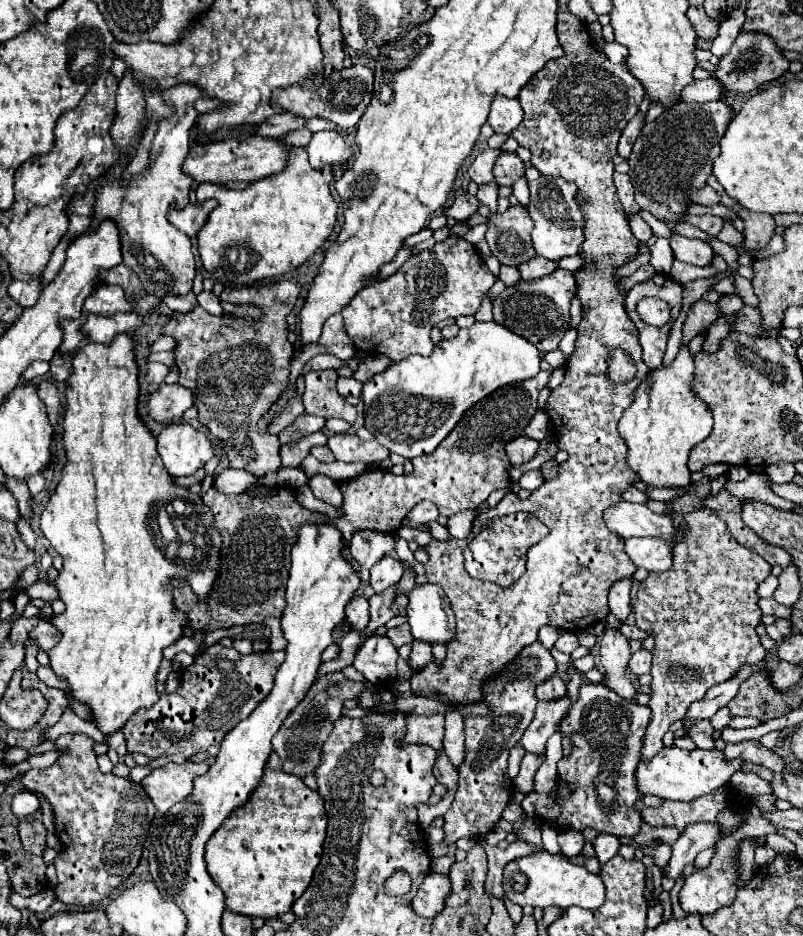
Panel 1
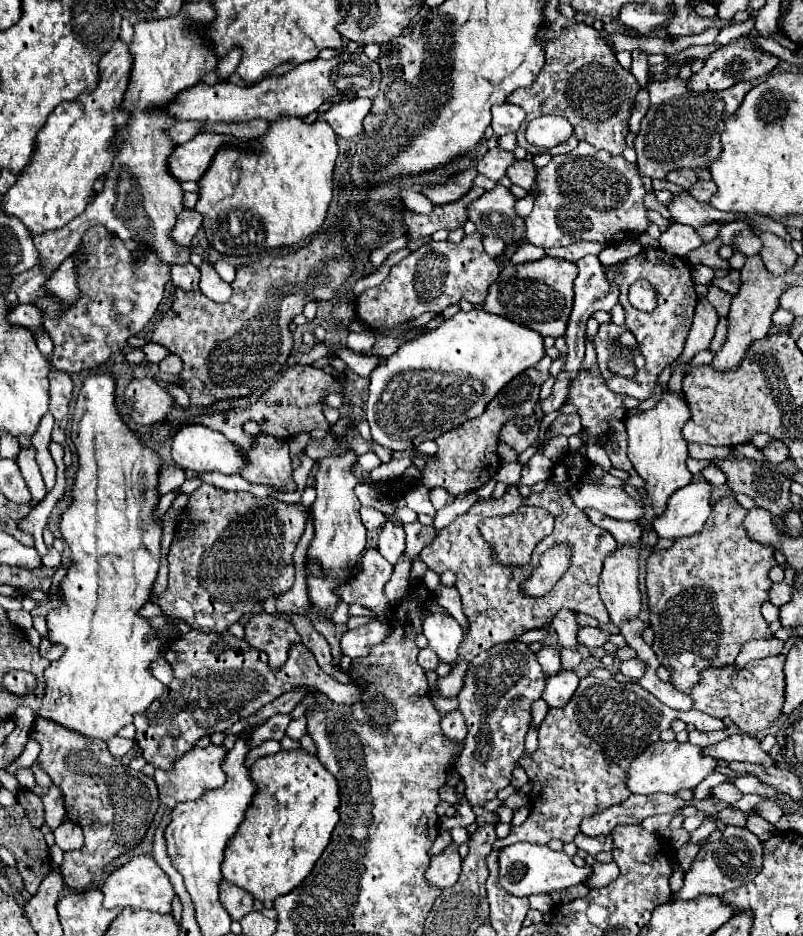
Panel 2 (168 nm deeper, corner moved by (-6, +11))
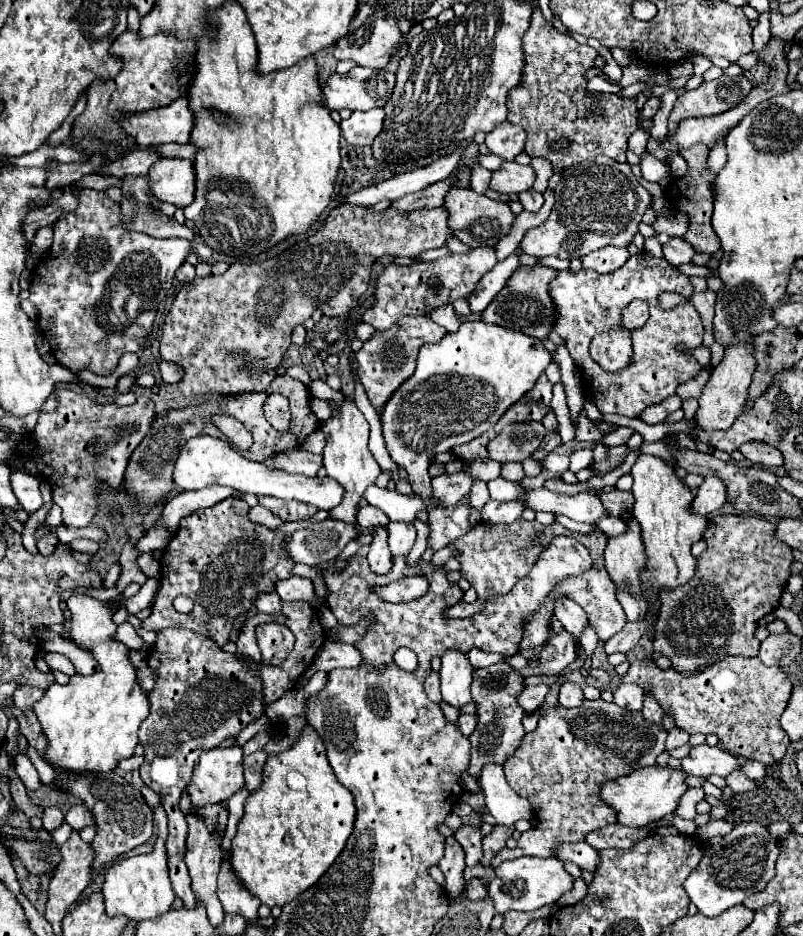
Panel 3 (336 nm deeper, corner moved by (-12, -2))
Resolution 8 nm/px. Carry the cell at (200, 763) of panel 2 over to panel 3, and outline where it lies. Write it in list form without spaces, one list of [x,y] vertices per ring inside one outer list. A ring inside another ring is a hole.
[[[238,745],[204,751],[194,769],[192,783],[188,785],[192,805],[206,807],[212,803],[224,803],[240,791],[244,787],[242,759],[244,753]]]

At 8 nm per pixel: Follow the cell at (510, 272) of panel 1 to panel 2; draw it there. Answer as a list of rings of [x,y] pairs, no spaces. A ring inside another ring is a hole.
[[[524,242],[518,250],[516,250],[516,254],[510,258],[510,262],[512,264],[526,264],[526,262],[534,262],[534,260],[540,260],[542,256],[544,256],[546,252],[542,250],[542,248],[538,248],[538,246],[534,246],[534,244],[530,244],[530,242]]]

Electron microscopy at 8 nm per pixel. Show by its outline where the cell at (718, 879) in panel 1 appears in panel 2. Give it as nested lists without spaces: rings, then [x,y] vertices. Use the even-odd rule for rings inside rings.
[[[726,826],[722,836],[712,842],[704,842],[692,868],[684,876],[684,886],[672,894],[672,900],[692,900],[698,896],[722,896],[728,890],[736,890],[754,880],[762,868],[762,842],[748,828]]]

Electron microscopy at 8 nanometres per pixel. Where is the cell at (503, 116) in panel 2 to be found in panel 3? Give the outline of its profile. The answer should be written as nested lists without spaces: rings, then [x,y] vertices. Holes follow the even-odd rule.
[[[508,121],[486,135],[486,145],[488,145],[490,153],[502,157],[504,161],[512,161],[518,153],[522,153],[524,141],[526,141],[524,129],[512,125]]]

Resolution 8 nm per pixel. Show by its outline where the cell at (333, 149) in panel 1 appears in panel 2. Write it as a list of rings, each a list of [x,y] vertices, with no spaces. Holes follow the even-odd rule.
[[[356,98],[356,100],[340,100],[332,104],[318,120],[328,122],[340,138],[352,138],[362,132],[362,120],[370,112],[372,100]]]

